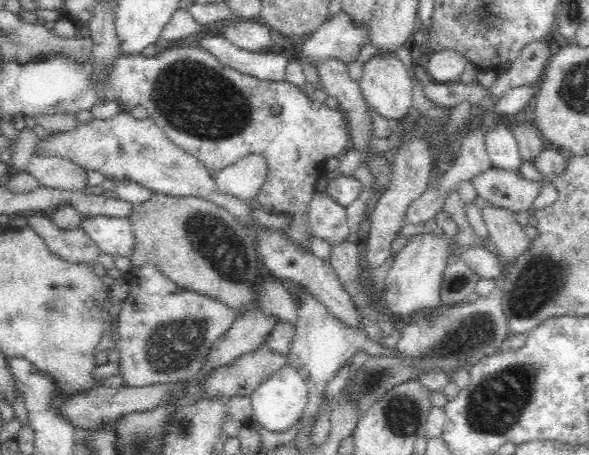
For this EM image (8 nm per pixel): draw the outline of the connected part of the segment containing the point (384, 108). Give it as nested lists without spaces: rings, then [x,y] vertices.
[[[375,55],[364,64],[360,79],[360,89],[366,100],[366,105],[377,114],[383,116],[390,124],[403,120],[412,108],[413,80],[404,64],[394,55]]]

